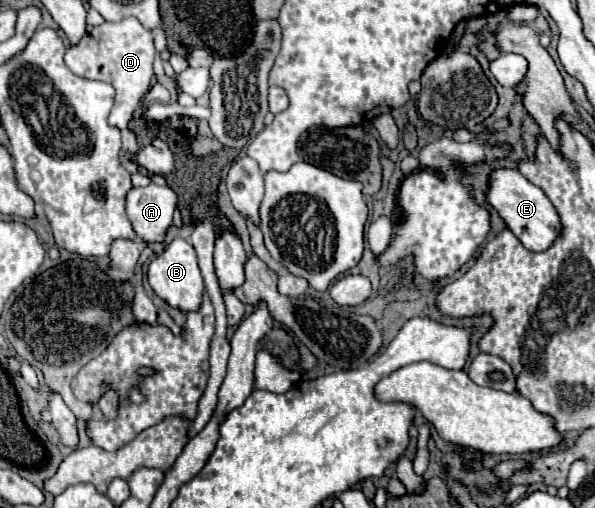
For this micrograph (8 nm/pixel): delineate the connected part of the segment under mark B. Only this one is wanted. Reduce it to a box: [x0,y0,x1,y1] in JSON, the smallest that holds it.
[147,237,205,313]

